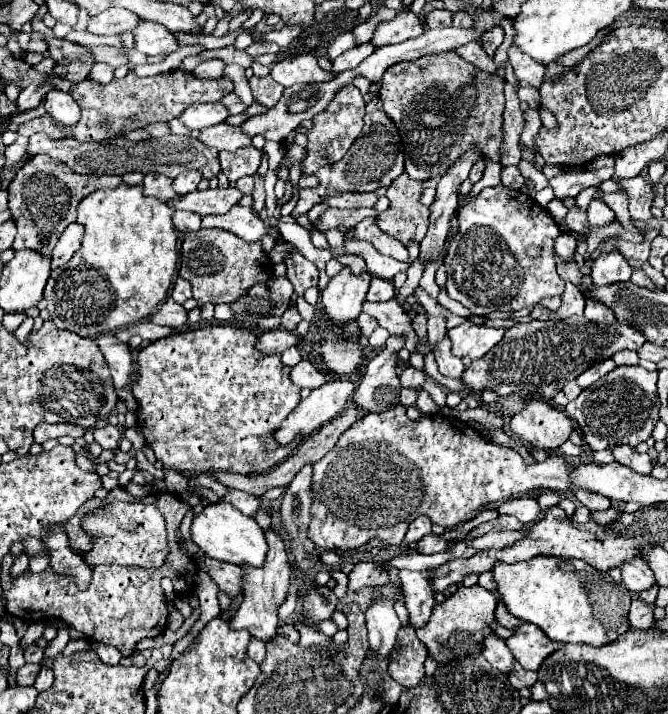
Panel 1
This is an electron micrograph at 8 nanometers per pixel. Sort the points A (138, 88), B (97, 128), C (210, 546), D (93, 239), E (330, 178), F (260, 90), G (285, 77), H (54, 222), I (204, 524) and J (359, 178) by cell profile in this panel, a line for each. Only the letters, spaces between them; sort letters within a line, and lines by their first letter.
A B
C I
D
E J
F
G
H

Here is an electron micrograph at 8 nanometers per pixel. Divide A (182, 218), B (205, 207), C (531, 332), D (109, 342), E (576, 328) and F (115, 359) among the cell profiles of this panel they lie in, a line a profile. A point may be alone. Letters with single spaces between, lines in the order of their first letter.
A
B
C E
D F

